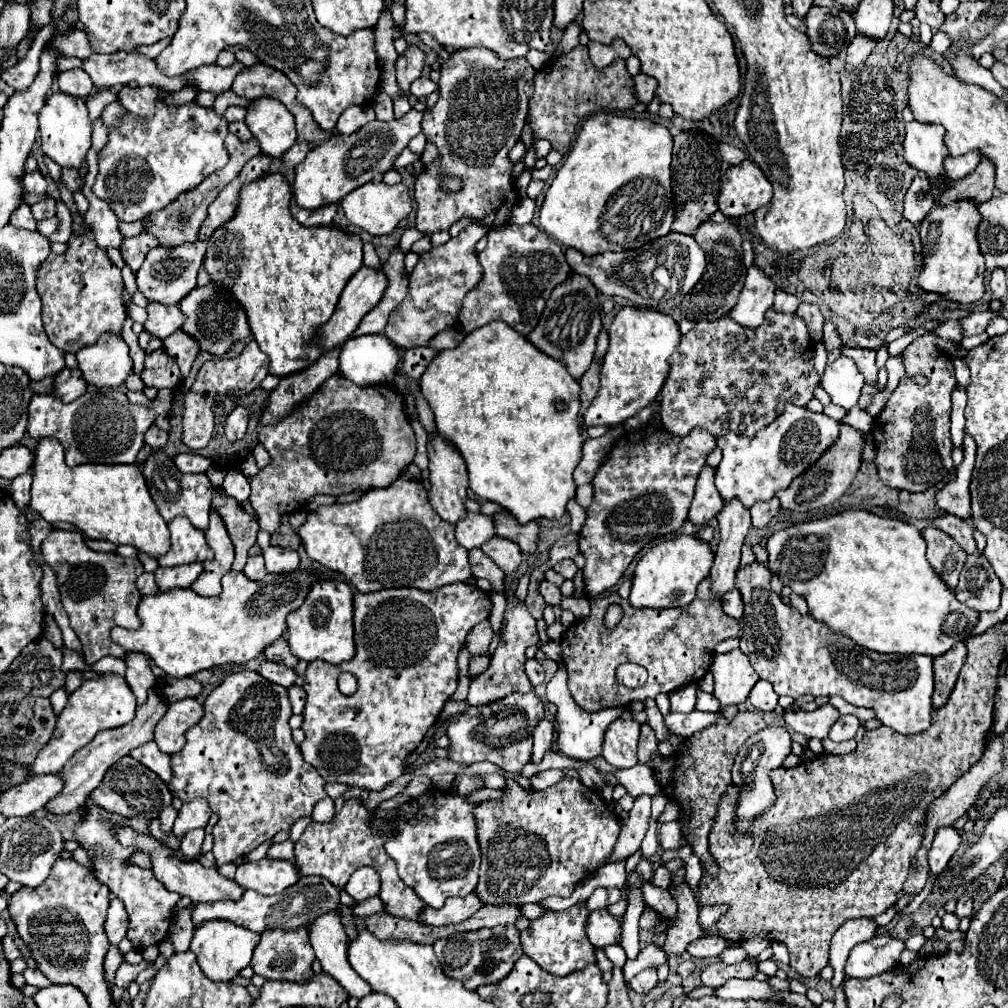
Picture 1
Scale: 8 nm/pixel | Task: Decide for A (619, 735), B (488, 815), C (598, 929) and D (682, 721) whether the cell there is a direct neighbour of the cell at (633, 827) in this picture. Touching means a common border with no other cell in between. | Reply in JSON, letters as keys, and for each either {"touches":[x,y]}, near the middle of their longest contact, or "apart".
{"A":"apart","B":{"touches":[614,845]},"C":"apart","D":"apart"}

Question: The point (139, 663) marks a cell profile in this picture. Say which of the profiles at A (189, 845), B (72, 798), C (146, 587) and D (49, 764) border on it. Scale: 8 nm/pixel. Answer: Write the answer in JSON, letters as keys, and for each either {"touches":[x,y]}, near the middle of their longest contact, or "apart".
{"A":"apart","B":{"touches":[146,696]},"C":"apart","D":{"touches":[131,690]}}

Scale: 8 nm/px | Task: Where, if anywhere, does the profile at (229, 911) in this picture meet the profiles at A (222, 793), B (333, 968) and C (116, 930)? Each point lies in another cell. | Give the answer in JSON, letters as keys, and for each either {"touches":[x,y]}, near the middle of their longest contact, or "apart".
{"A":"apart","B":{"touches":[320,914]},"C":"apart"}

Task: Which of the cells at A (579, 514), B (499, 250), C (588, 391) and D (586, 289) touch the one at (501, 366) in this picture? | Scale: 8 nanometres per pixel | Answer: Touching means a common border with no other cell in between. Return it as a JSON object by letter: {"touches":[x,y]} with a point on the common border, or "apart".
{"A":{"touches":[566,505]},"B":{"touches":[504,323]},"C":{"touches":[580,397]},"D":{"touches":[552,358]}}

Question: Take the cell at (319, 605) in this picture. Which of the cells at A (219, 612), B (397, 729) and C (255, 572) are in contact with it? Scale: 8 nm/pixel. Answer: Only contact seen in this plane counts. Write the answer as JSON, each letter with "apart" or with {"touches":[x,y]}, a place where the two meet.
{"A":{"touches":[298,608]},"B":{"touches":[353,640]},"C":"apart"}

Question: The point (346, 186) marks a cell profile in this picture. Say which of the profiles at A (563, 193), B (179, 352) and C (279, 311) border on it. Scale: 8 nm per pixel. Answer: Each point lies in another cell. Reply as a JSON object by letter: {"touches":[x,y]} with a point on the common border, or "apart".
{"A":"apart","B":"apart","C":{"touches":[291,192]}}

